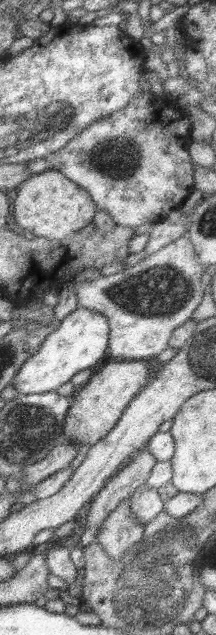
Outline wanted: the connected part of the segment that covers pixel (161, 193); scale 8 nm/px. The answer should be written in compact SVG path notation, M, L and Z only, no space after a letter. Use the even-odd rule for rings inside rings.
M147 87L133 97L128 107L114 112L111 117L104 117L102 121L96 121L91 128L84 129L83 133L72 139L66 148L49 157L32 161L27 169L32 174L60 171L65 177L84 187L92 195L97 207L110 215L116 224L134 229L148 221L159 222L166 219L166 215L188 197L188 185L190 191L195 191L194 164L190 153L186 153L186 145L189 145L190 139L188 117L186 111L168 93L154 95Z

